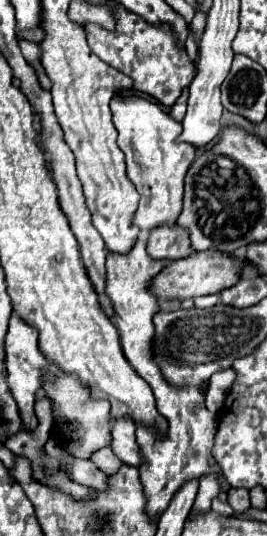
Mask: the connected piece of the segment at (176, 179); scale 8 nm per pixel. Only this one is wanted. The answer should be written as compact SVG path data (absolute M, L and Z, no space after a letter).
M116 94L114 100L110 102L110 110L112 110L112 122L118 130L118 148L124 152L126 156L126 168L128 168L128 178L132 180L132 184L136 186L138 194L140 194L140 206L136 210L134 222L140 230L154 230L156 226L162 224L174 224L178 214L180 214L180 206L182 206L182 188L184 188L184 176L194 160L196 150L182 142L178 136L182 134L182 124L178 124L176 120L172 120L158 104L146 100L146 98L138 98L138 96L122 96Z

